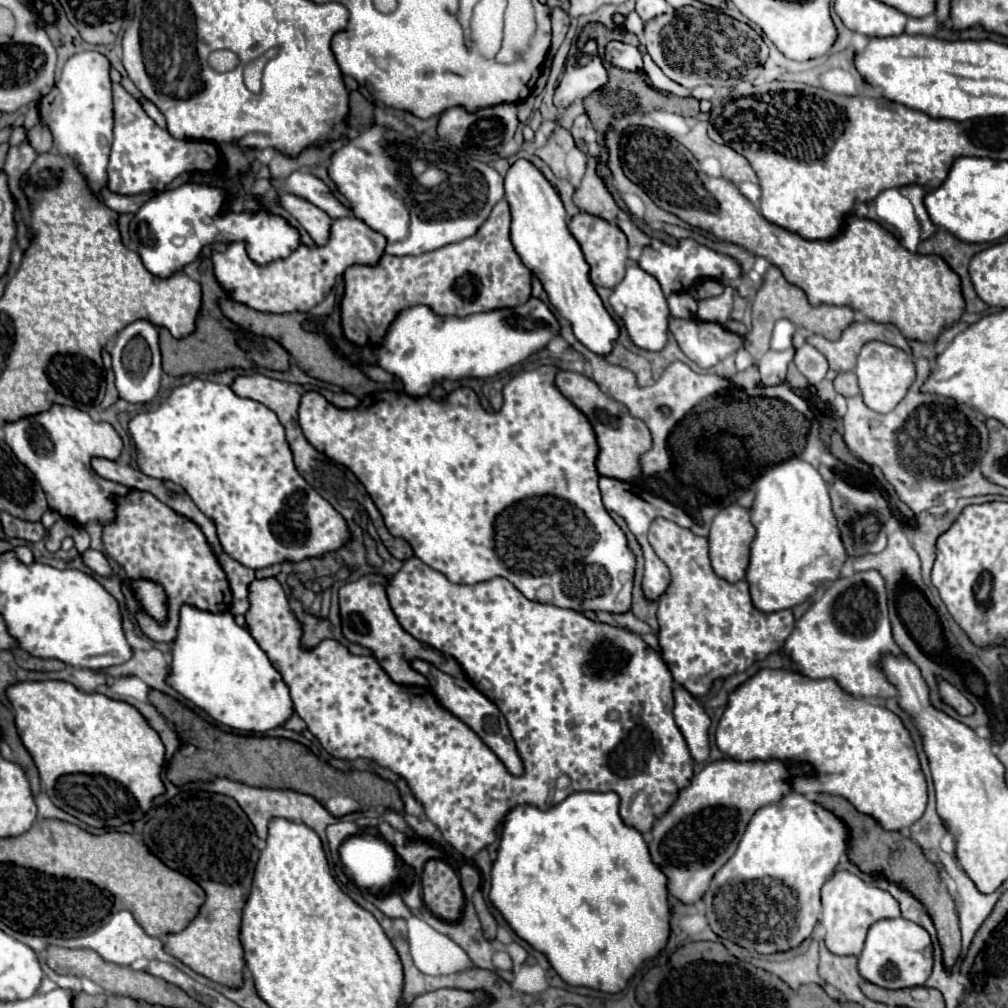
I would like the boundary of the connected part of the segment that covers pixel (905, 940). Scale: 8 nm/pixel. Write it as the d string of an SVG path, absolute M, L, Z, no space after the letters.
M893 918L879 920L869 928L865 948L859 956L859 974L863 980L889 990L923 986L931 976L931 966L933 966L931 938L915 922L909 922L905 918Z

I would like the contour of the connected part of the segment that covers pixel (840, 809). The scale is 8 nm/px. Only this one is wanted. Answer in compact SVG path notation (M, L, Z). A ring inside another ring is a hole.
M815 794L813 800L821 806L825 806L827 810L831 810L835 816L839 816L851 830L851 842L849 842L849 856L851 862L867 862L867 870L865 872L883 872L885 878L889 882L899 884L901 888L905 888L907 892L911 892L927 910L927 914L933 920L933 926L937 930L937 940L941 944L943 950L943 968L947 972L953 970L959 952L961 952L961 932L959 932L959 918L957 918L957 910L955 910L955 900L947 888L947 884L941 880L939 876L939 868L927 860L927 856L923 854L921 846L915 844L911 838L905 838L899 832L889 832L883 830L879 826L879 822L875 822L875 818L867 816L867 814L859 814L855 810L855 806L851 806L851 802L847 802L843 796L839 794ZM901 842L903 850L899 856L893 854L893 844Z

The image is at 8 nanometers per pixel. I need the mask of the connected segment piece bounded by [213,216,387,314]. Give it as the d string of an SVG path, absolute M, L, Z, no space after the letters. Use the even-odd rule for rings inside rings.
M351 216L333 220L333 230L327 246L309 248L301 244L295 254L291 254L283 262L271 262L271 266L255 266L245 252L243 242L231 244L223 254L213 254L215 276L223 290L237 302L261 310L261 312L307 312L317 306L327 292L333 288L335 278L343 274L349 266L377 266L385 254L387 238L375 230L371 230L363 220Z

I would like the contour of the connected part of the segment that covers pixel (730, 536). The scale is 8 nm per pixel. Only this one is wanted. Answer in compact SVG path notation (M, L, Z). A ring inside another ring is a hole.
M739 504L725 506L713 520L709 530L709 546L711 546L711 564L713 570L725 578L727 582L739 582L747 574L749 556L751 556L751 542L755 538L755 528L751 524L751 510Z

